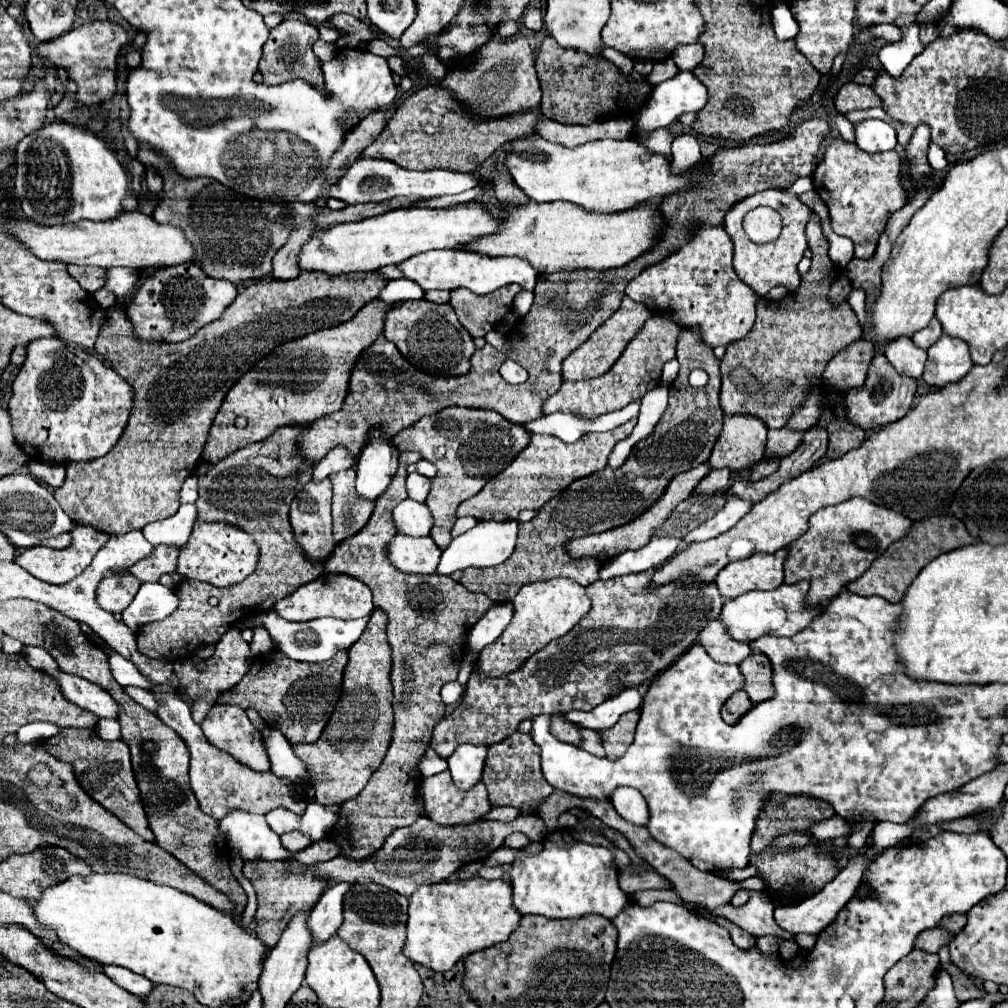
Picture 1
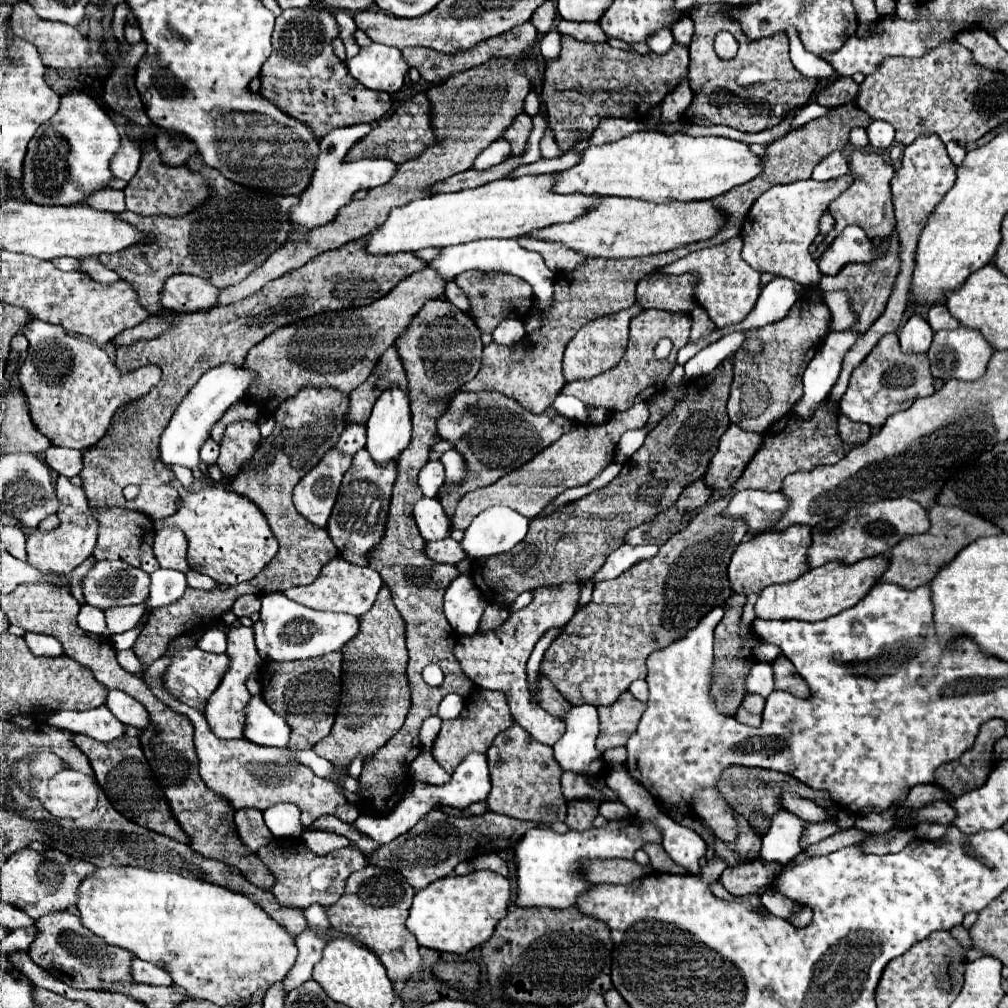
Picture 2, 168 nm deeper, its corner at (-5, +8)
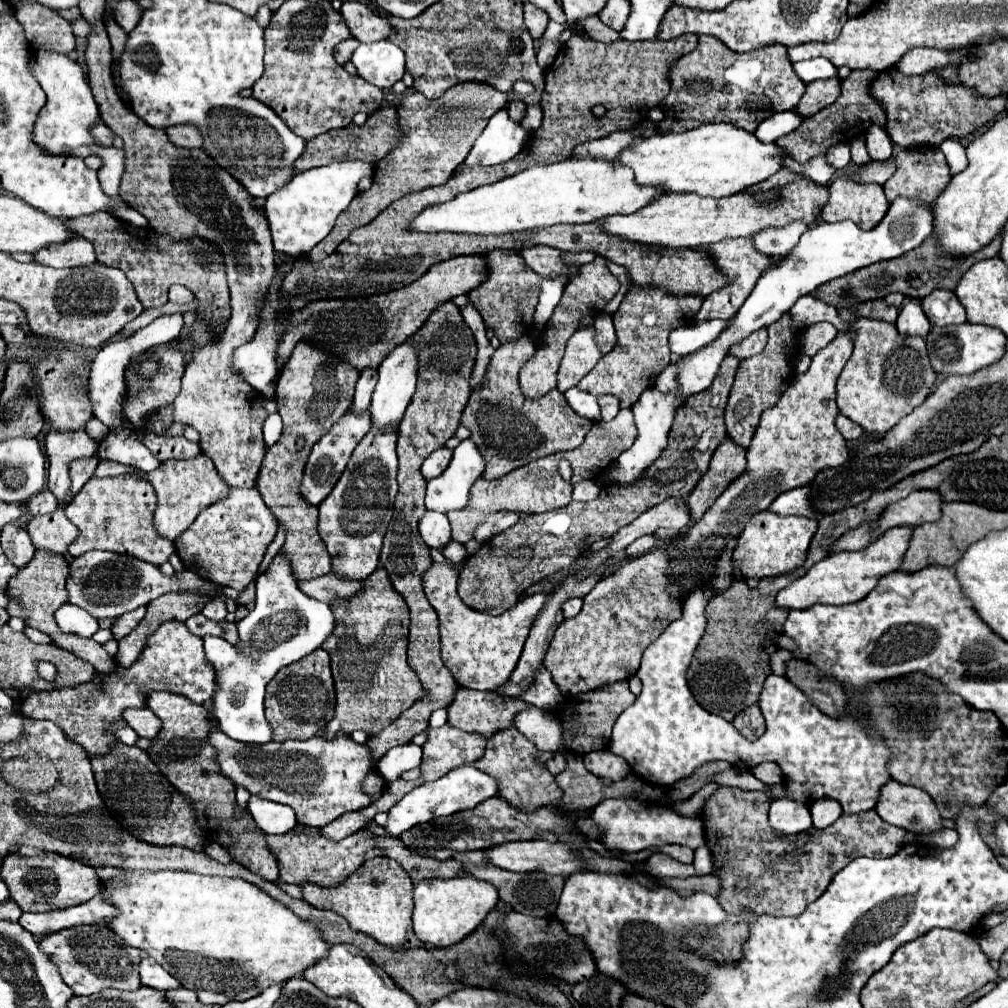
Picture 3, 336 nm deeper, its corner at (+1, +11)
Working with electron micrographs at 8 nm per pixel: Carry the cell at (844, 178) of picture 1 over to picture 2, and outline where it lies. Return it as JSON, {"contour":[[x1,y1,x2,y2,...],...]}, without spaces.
{"contour":[[853,149,849,151,849,175,853,177,851,185,841,193,831,205,829,213,835,217,835,231,833,235,841,235,845,227,849,225,861,225,861,229,869,235,869,239,885,239,895,229,895,211,891,203,891,179,895,175,895,169,891,163,883,159,883,155,875,151,863,151]]}

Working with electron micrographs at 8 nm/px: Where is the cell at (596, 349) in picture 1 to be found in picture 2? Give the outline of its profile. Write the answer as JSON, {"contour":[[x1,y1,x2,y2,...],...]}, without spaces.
{"contour":[[635,303,633,307,621,311,621,313,613,313,613,315,605,315,599,317,595,321,591,321,589,325,583,325,577,335,569,341,567,349,565,349,565,357,563,357,563,375,567,381,577,381,577,379,591,379,597,373,603,373,611,367,615,367,625,349,627,349,627,339,629,339,629,323,635,315,639,315,643,311,643,307,639,303]]}

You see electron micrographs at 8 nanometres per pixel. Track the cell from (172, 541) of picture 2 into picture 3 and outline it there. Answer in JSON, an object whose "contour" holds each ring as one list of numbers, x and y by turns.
{"contour":[[203,454,187,460,165,460,159,468,147,472,145,476,153,484,159,498,155,510,155,528,169,540,179,538,179,534,191,526,191,522,203,508,215,504,215,500,227,496,231,490,231,486,219,476,219,472,215,472,213,460]]}

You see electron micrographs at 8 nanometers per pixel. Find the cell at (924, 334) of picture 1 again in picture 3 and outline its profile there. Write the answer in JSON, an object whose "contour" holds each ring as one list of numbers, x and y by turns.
{"contour":[[935,290,927,298,921,300,923,310,933,326,949,326,967,322,967,314,955,292,951,290]]}

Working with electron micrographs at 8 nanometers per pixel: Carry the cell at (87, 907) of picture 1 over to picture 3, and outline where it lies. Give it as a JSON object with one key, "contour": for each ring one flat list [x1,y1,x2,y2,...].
{"contour":[[159,870,103,882,101,894,119,908,119,916,109,920,107,926,123,938,125,944,135,946,157,960,183,984,183,988,199,992,197,996,203,1004,223,1006,233,1000,249,1000,271,984,283,984,289,978,299,976,311,964,317,964,327,956,329,944,315,924,299,920,299,916,279,904,279,900,267,896,267,892,243,878]]}

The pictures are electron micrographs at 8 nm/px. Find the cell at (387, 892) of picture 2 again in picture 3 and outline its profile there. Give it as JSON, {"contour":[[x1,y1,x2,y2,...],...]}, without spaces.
{"contour":[[377,856,359,866,359,872,347,876,339,888,319,888,317,884,301,884,303,900,319,910,333,910,341,914,351,928,373,936,377,942,389,948,403,948,407,930,411,928,411,904,413,904,413,882,395,860]]}

